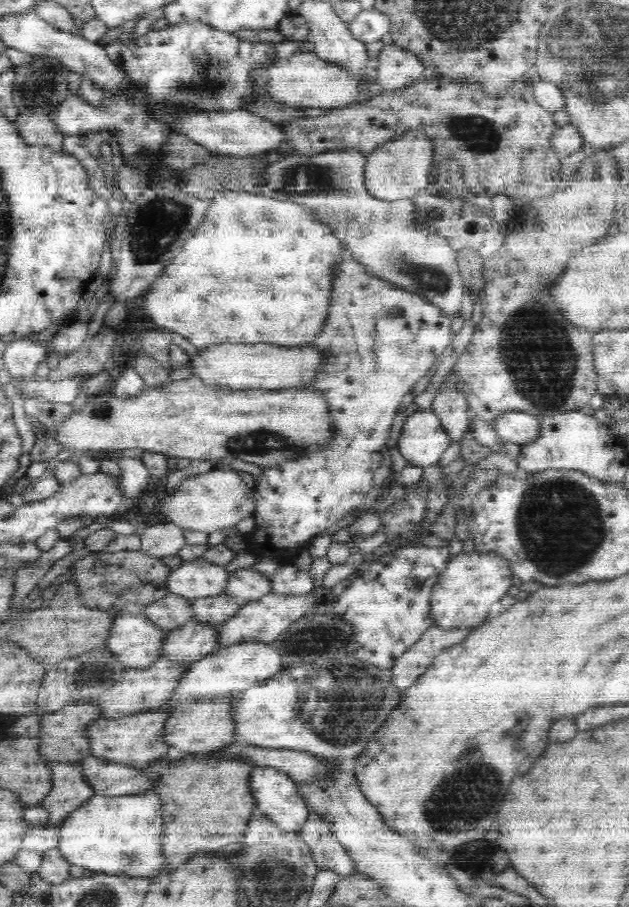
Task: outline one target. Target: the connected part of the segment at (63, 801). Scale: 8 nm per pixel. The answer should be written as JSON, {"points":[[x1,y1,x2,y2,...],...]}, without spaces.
{"points":[[83,761,52,762,53,787,42,801,51,815,51,824,62,823,90,797,95,790,87,781]]}

